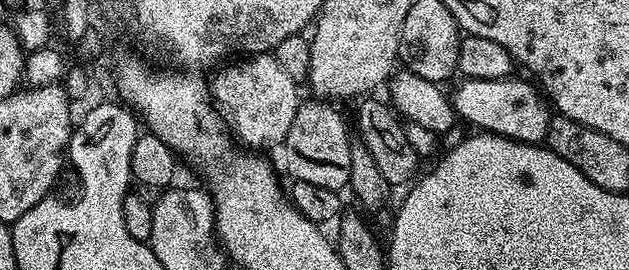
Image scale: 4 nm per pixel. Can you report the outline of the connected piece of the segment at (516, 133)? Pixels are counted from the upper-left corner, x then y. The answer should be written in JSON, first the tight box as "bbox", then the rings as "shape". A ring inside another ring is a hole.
{"bbox":[453,77,552,145],"shape":[[[517,77],[460,80],[459,90],[453,93],[456,114],[468,126],[478,127],[484,133],[496,133],[527,145],[546,142],[552,110],[544,94],[534,84],[531,86],[527,81],[518,81]]]}

